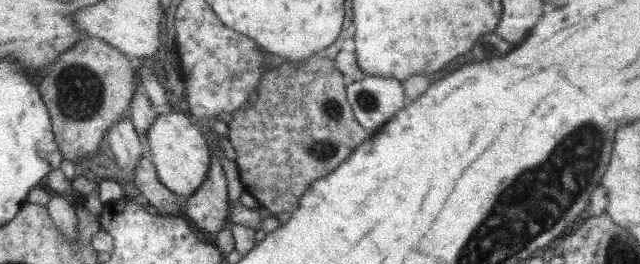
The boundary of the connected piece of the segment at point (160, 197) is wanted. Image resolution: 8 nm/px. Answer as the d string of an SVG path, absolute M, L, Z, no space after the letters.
M141 156L138 159L132 178L141 195L148 199L150 206L157 208L160 214L164 216L180 214L181 198L165 188L158 180L158 174L150 158Z

